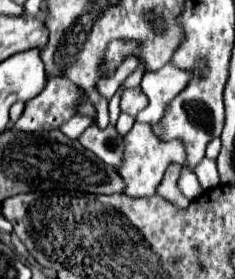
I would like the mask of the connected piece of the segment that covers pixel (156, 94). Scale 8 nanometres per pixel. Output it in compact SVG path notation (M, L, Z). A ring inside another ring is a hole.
M170 64L162 66L156 72L148 72L142 78L142 90L146 92L146 96L150 98L150 106L146 110L142 110L136 120L138 122L158 122L158 118L162 118L162 110L166 106L166 102L170 102L170 98L174 98L178 94L178 90L182 90L182 86L186 86L188 82L188 74L172 68Z

